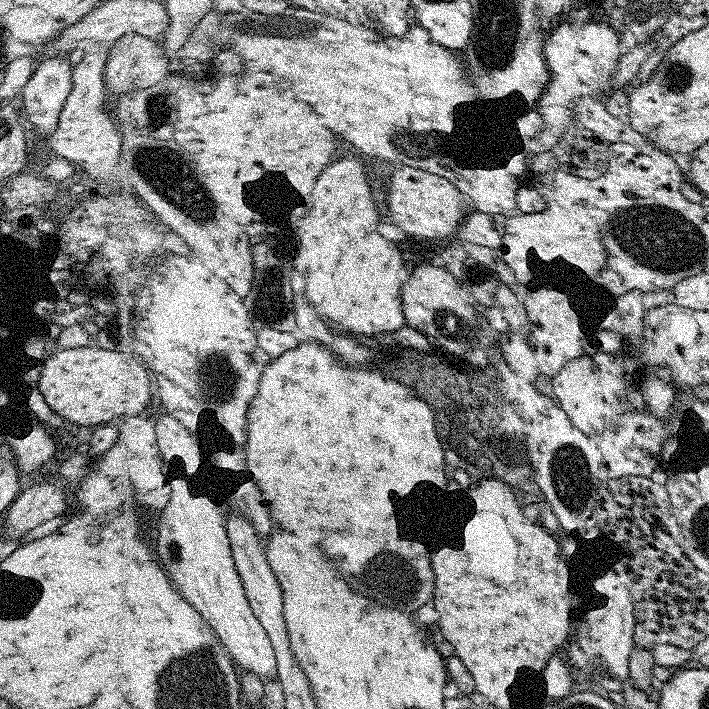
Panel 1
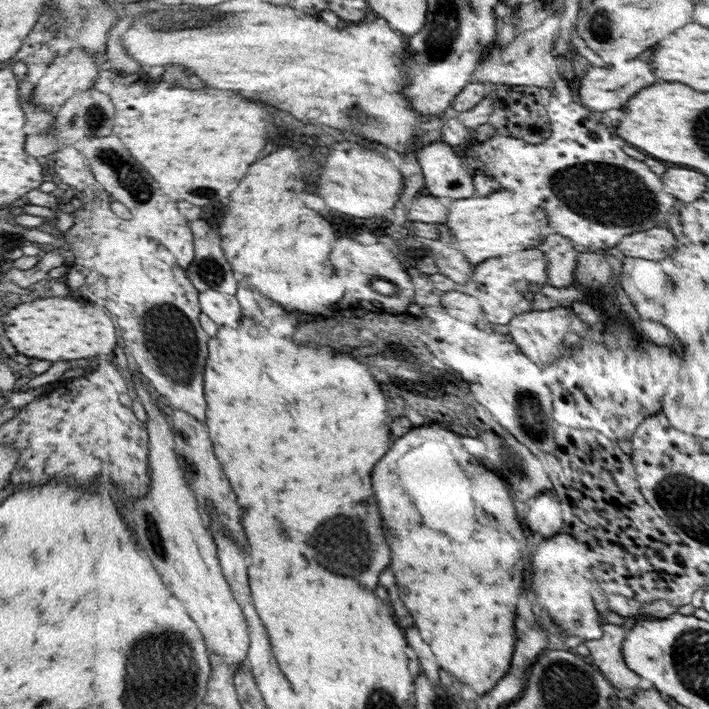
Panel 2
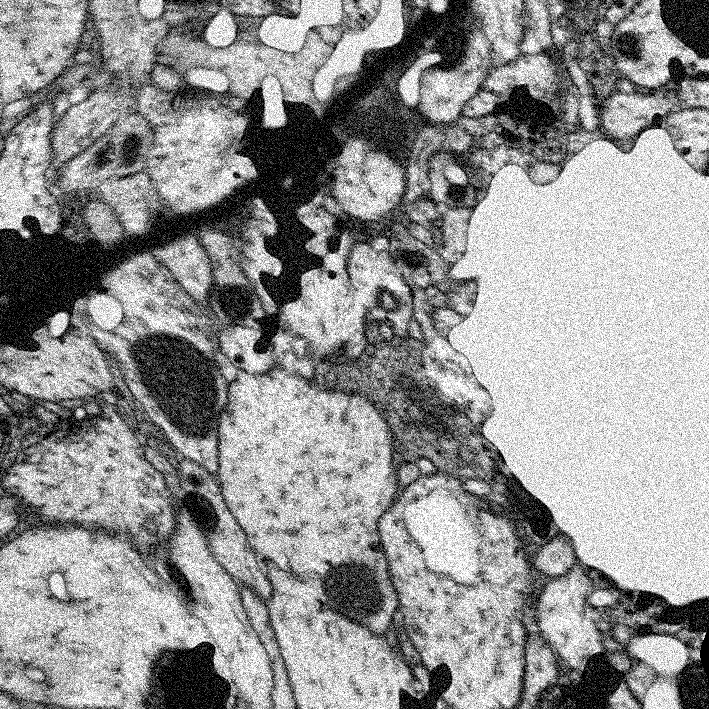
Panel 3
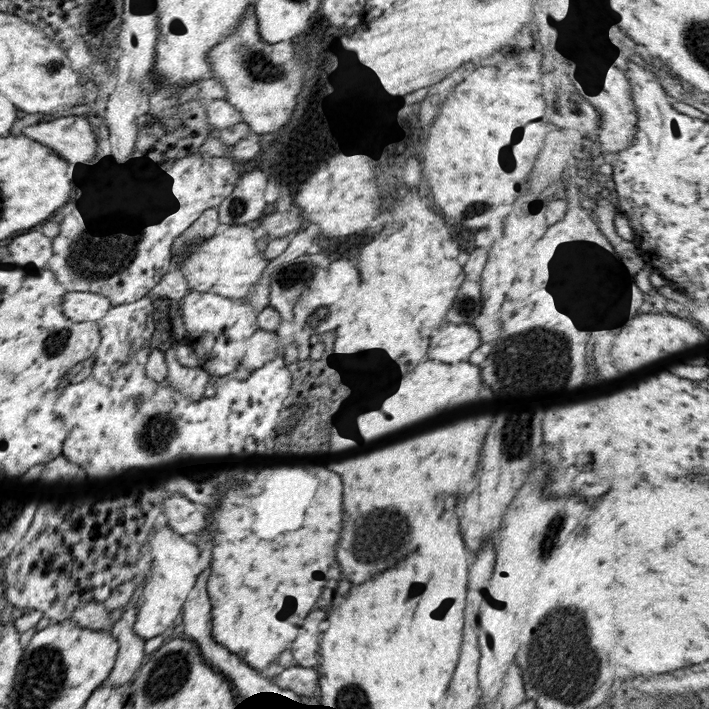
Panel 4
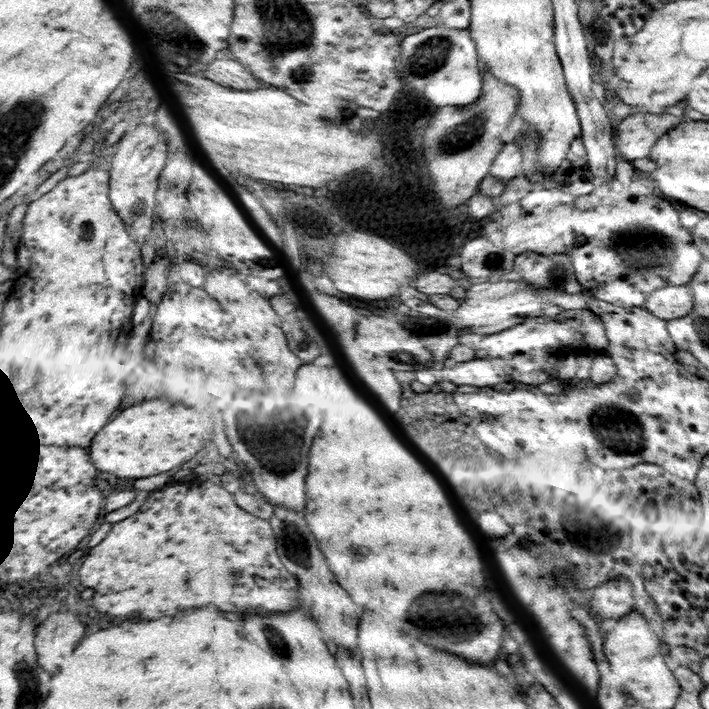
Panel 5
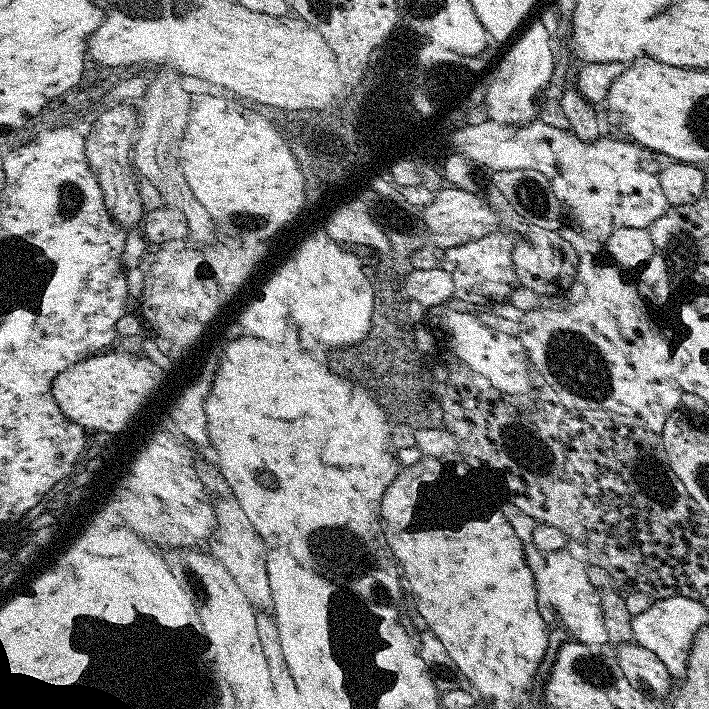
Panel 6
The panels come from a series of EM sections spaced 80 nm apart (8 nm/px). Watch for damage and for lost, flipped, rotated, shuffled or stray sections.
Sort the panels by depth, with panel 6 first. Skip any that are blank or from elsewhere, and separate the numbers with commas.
6, 5, 4, 3, 2, 1

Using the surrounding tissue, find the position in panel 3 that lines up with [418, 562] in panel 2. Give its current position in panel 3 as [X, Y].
[430, 603]

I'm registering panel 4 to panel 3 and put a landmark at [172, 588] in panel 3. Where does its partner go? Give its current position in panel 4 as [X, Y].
[562, 531]

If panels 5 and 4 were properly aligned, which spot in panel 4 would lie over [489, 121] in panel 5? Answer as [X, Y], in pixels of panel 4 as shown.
[252, 68]

